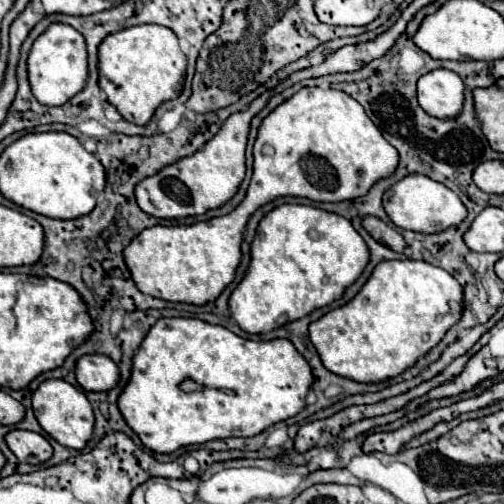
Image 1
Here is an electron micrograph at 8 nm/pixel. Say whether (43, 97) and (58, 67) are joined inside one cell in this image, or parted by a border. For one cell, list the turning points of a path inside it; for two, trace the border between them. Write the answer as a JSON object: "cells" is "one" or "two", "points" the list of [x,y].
{"cells":"one","points":[[51,82]]}

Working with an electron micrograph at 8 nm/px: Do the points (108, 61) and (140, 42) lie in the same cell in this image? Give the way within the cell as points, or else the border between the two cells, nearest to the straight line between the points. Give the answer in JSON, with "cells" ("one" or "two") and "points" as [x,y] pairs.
{"cells":"one","points":[[114,52],[123,52]]}

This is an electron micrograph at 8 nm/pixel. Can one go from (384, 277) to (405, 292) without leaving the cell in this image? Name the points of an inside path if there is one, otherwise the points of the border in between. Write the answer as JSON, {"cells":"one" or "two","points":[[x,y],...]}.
{"cells":"one","points":[[394,287]]}

